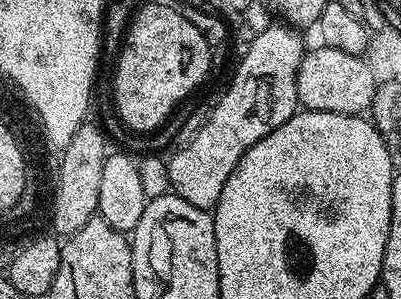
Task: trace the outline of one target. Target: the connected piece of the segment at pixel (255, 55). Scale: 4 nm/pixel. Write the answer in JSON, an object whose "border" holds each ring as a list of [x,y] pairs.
{"border":[[[268,25],[263,31],[257,33],[253,44],[250,45],[249,53],[235,64],[236,72],[233,73],[224,96],[213,105],[208,120],[193,133],[192,140],[181,151],[171,152],[168,168],[172,191],[178,197],[190,201],[190,205],[205,209],[215,208],[218,197],[222,197],[222,185],[226,185],[230,173],[234,173],[234,165],[238,165],[240,158],[254,145],[258,145],[258,141],[262,141],[266,133],[274,133],[278,125],[285,123],[298,110],[296,78],[300,62],[306,54],[306,46],[304,47],[303,41],[300,40],[299,30],[288,25],[279,26]]]}

